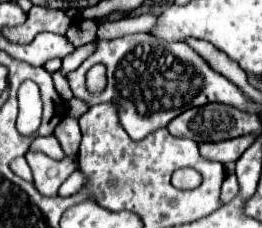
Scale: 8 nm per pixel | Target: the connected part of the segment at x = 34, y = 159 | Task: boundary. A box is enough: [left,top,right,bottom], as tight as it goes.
[25,151,79,197]

